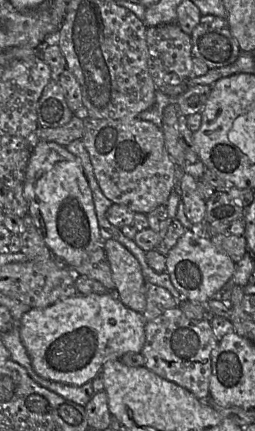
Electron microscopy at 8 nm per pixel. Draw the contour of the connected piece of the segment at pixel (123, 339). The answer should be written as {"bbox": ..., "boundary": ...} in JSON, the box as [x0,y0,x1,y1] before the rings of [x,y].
{"bbox":[20,295,146,386],"boundary":[[[75,295],[45,308],[30,308],[20,320],[20,339],[34,371],[54,382],[82,386],[91,382],[109,360],[126,353],[141,353],[146,320],[142,313],[126,307],[117,296]]]}

